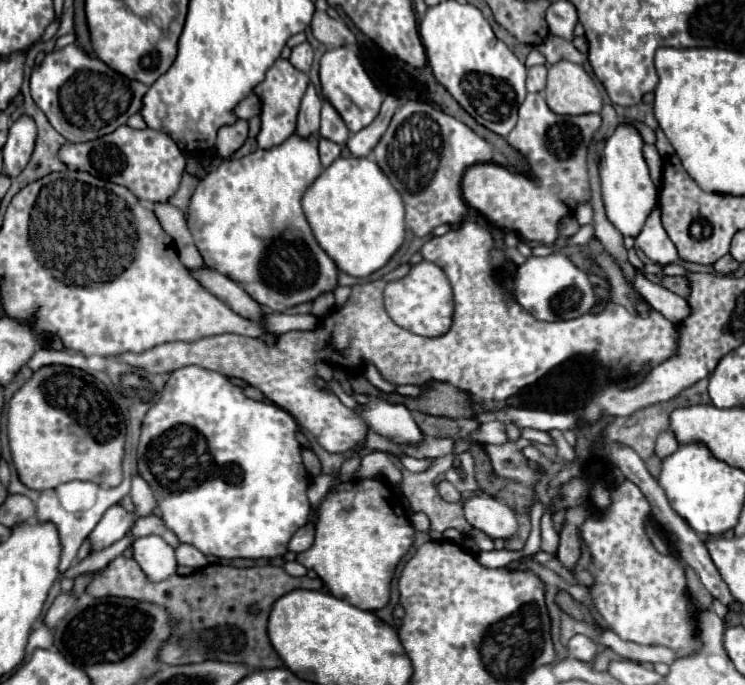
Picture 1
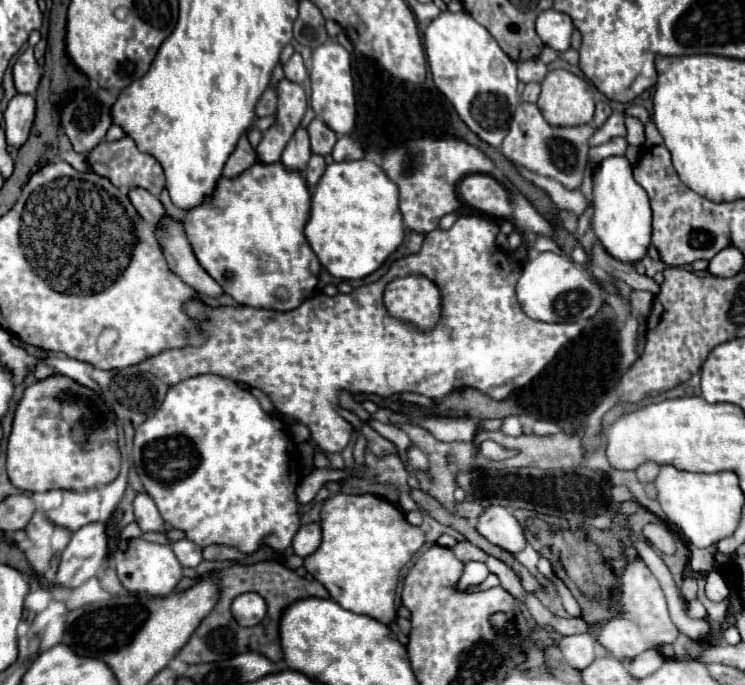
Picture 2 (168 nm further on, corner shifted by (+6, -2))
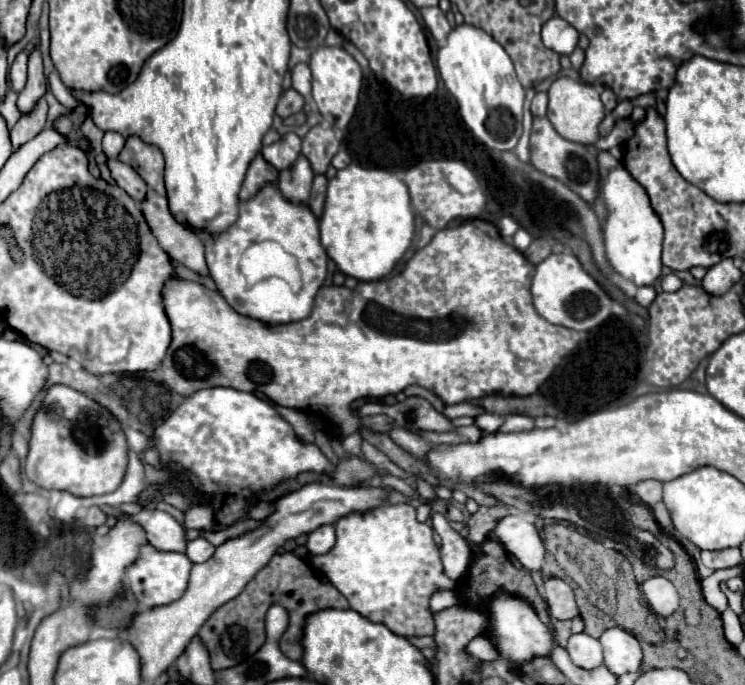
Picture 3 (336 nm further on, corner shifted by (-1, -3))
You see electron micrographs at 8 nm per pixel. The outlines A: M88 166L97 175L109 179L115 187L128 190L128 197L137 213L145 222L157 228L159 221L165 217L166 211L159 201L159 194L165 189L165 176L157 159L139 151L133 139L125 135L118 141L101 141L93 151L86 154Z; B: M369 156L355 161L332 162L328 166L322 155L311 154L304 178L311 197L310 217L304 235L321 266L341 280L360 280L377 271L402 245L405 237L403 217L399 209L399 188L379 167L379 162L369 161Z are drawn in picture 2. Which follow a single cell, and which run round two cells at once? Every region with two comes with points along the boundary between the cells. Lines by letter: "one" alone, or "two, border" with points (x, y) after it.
A: two, border (128, 190), (132, 186), (140, 186), (157, 198)
B: two, border (326, 166), (323, 174), (311, 191)

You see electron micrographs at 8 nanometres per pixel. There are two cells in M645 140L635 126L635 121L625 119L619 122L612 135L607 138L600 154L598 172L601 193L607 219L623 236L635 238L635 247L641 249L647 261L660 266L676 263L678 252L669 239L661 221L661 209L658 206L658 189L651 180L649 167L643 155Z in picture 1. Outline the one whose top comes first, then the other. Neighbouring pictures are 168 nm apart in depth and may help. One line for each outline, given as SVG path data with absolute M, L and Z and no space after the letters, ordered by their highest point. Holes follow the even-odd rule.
M625 119L619 122L614 133L605 141L598 165L607 219L623 236L629 235L633 238L639 235L647 216L658 206L658 189L651 180L649 167L643 155L645 144L635 121Z
M659 206L654 207L650 215L647 216L647 220L645 220L639 235L636 235L634 243L635 247L641 249L646 255L647 261L664 266L676 263L678 260L676 247L663 228Z

